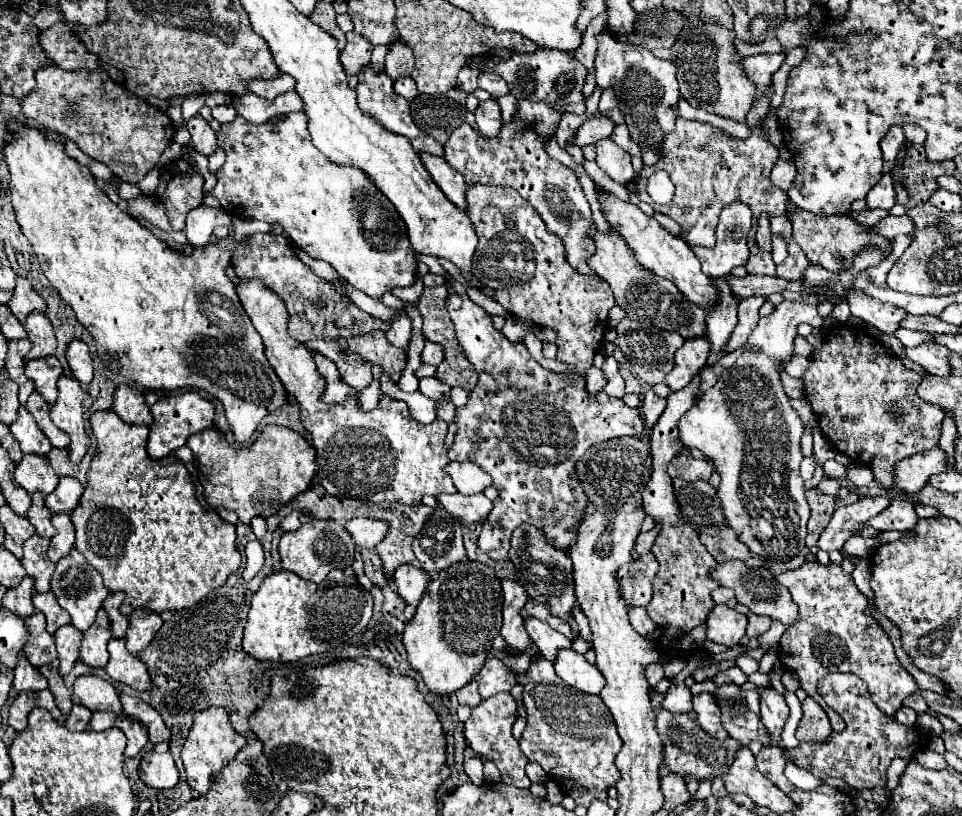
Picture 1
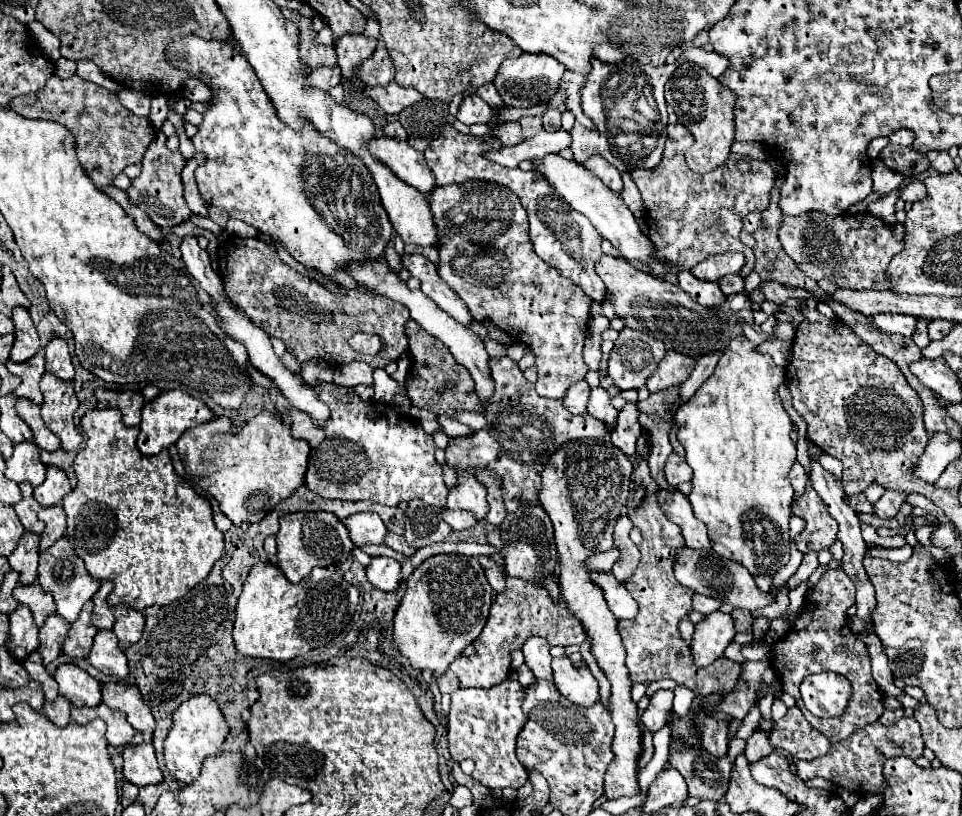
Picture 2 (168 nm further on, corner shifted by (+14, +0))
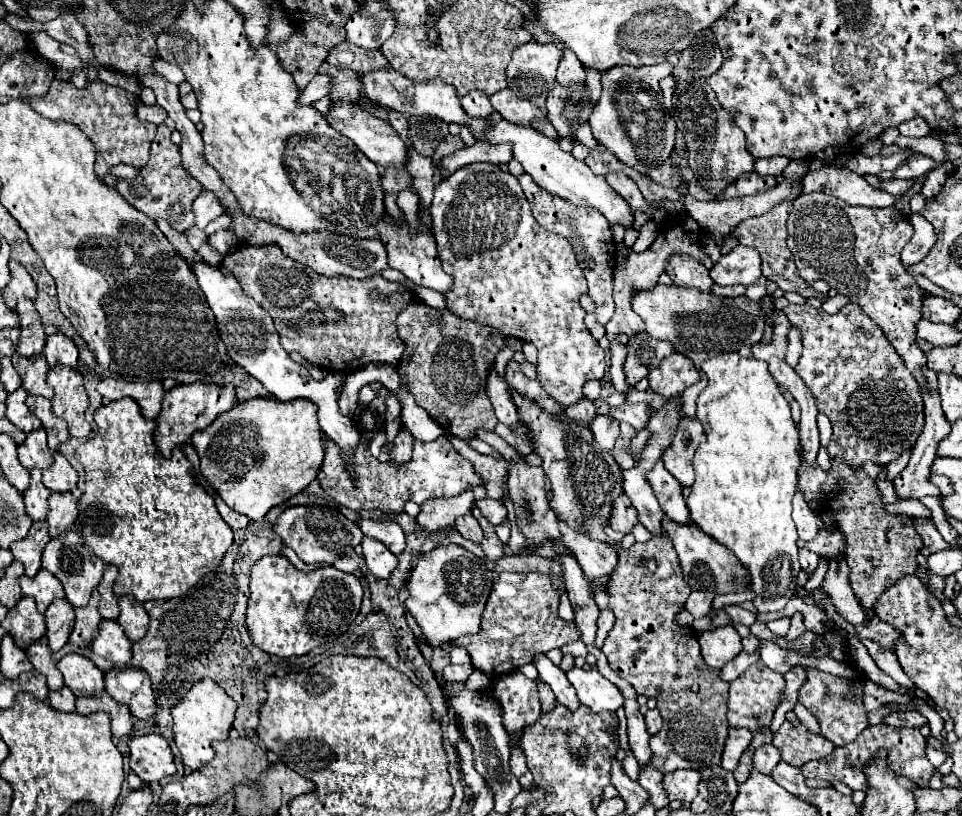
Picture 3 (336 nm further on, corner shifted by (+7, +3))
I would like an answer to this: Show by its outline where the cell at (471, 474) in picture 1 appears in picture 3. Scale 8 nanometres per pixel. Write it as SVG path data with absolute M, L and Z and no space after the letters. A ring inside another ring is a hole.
M482 499L482 501L476 501L478 509L482 511L482 515L492 523L492 525L500 525L506 521L506 507L502 501L496 501L496 499Z

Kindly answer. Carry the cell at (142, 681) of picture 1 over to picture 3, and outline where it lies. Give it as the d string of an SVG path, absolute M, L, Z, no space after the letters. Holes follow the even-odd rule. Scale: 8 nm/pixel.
M102 619L98 627L98 637L92 643L92 651L112 663L126 665L132 659L132 641L126 637L118 621Z

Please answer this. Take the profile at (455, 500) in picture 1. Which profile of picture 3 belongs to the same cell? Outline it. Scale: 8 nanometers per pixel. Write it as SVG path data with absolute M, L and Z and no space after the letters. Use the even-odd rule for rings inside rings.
M468 513L468 515L462 515L460 519L456 519L454 529L456 529L464 539L468 539L468 541L472 541L472 543L482 543L482 539L484 539L478 521L476 521L470 513Z

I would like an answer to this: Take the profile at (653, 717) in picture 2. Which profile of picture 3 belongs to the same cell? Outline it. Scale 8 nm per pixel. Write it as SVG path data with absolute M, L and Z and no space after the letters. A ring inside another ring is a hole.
M650 709L650 711L644 715L644 719L646 719L646 729L648 729L648 733L650 733L650 735L656 735L656 733L660 731L660 727L662 727L662 717L660 717L658 709Z

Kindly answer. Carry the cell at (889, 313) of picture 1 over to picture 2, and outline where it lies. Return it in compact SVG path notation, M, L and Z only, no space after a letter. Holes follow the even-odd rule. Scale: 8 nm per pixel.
M875 314L875 316L869 316L869 320L877 326L877 330L885 334L901 334L907 338L913 336L915 322L917 322L917 318L907 314Z

